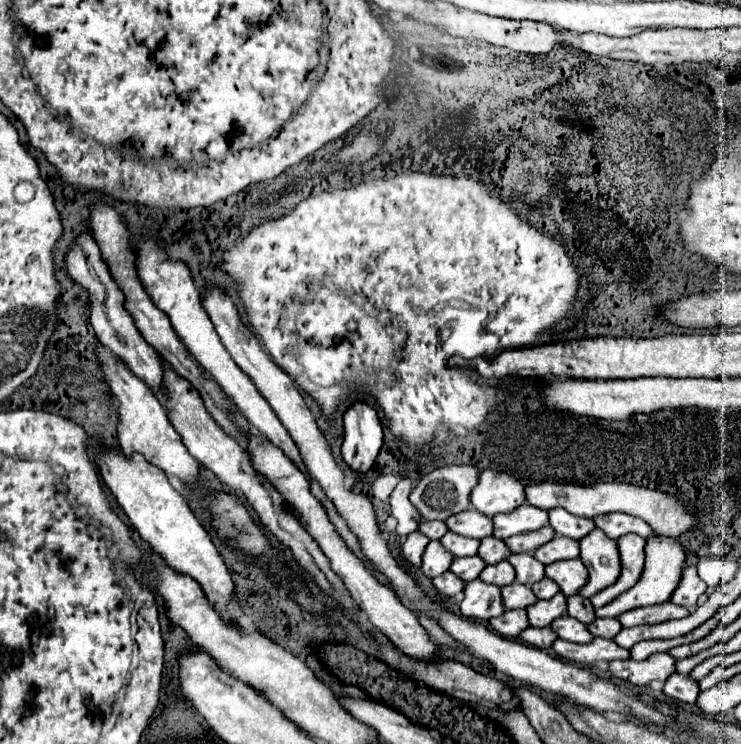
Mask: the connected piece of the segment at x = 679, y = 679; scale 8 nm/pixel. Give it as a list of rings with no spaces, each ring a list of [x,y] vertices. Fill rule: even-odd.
[[[672,674],[668,680],[666,680],[666,686],[664,686],[664,694],[676,702],[682,702],[682,704],[696,704],[696,698],[700,694],[700,688],[698,684],[690,678],[690,676],[684,676],[684,674]]]

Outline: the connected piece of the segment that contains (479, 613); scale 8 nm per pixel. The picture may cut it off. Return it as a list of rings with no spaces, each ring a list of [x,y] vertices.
[[[472,580],[464,586],[464,600],[460,602],[460,612],[468,620],[486,622],[504,612],[500,588],[486,584],[482,580]]]

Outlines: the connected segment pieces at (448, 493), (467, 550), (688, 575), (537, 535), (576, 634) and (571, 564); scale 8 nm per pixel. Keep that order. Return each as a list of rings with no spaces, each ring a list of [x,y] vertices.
[[[442,466],[426,474],[410,494],[410,502],[416,506],[424,520],[446,520],[452,514],[458,514],[470,506],[468,496],[476,486],[478,470],[472,466]]]
[[[446,532],[442,538],[440,538],[442,546],[456,558],[460,556],[474,556],[478,552],[478,546],[480,542],[478,540],[472,540],[472,538],[464,538],[460,534],[452,534],[452,532]]]
[[[686,566],[682,570],[682,578],[670,598],[672,604],[684,606],[684,608],[694,608],[698,598],[706,592],[706,584],[702,582],[702,578],[696,572],[696,566]]]
[[[544,526],[540,530],[534,530],[534,532],[528,532],[528,534],[520,534],[520,536],[510,536],[506,538],[506,546],[510,548],[512,554],[518,554],[518,552],[526,552],[526,554],[534,554],[536,548],[540,548],[544,542],[552,540],[554,538],[554,532],[550,526]]]
[[[566,614],[566,616],[560,616],[560,620],[554,620],[554,622],[550,624],[550,628],[558,634],[558,638],[568,640],[568,642],[588,644],[588,642],[592,642],[592,638],[594,638],[582,622],[574,620],[574,618],[568,616],[568,614]]]
[[[574,558],[574,560],[562,560],[562,562],[554,562],[546,566],[546,576],[552,578],[566,596],[578,594],[578,590],[584,586],[584,582],[588,580],[588,572],[586,566],[582,564],[582,560]]]

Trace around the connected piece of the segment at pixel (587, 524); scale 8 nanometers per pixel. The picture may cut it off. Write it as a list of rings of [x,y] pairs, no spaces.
[[[552,508],[552,512],[548,512],[548,514],[550,514],[550,526],[554,528],[554,532],[558,536],[568,536],[568,538],[580,540],[594,528],[590,518],[572,516],[564,508]]]

